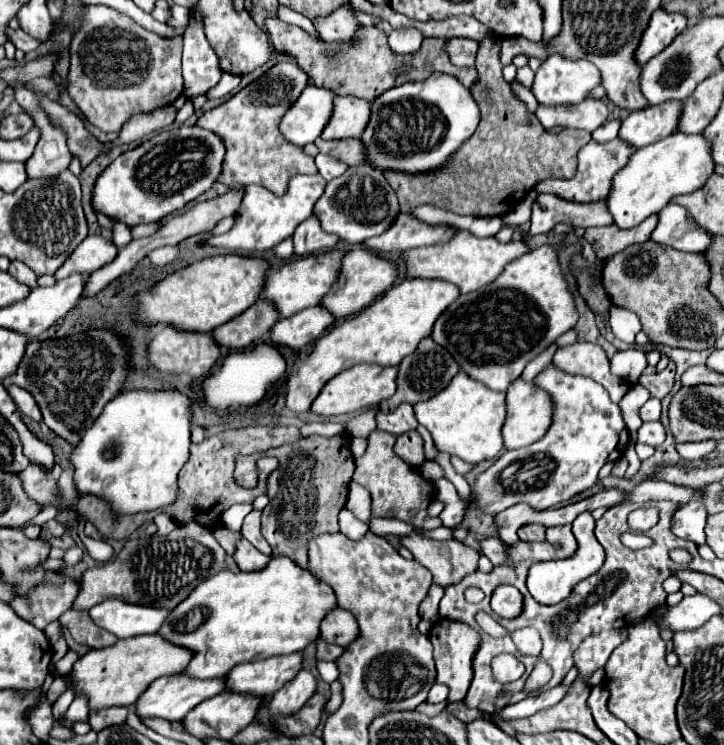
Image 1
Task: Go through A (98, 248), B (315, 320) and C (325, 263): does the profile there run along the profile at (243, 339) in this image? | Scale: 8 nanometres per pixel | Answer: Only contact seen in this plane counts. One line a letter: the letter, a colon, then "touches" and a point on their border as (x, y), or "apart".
A: apart
B: touches (271, 329)
C: touches (273, 304)

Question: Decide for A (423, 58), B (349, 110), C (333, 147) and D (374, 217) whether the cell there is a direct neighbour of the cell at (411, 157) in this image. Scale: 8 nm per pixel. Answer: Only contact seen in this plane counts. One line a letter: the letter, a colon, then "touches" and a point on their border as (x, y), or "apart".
A: touches (409, 81)
B: touches (367, 121)
C: touches (365, 148)
D: touches (373, 166)

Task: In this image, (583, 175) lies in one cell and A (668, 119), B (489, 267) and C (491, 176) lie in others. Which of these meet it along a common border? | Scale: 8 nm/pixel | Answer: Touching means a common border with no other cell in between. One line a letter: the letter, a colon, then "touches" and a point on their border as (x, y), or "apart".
A: touches (626, 142)
B: apart
C: touches (575, 169)

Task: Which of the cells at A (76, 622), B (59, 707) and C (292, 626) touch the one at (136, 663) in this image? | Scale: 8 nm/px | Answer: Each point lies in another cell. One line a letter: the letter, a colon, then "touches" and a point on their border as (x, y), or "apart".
A: touches (104, 646)
B: touches (72, 683)
C: touches (180, 645)

